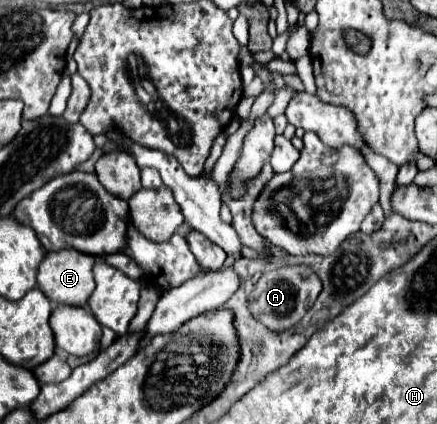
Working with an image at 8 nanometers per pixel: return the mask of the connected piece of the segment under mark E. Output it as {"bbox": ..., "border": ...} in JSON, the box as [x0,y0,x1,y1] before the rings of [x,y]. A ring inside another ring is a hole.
{"bbox":[37,249,95,305],"border":[[[75,249],[47,253],[37,269],[37,285],[55,305],[85,305],[85,301],[91,297],[95,289],[91,273],[93,261],[95,257],[89,257],[87,253],[77,253]]]}

